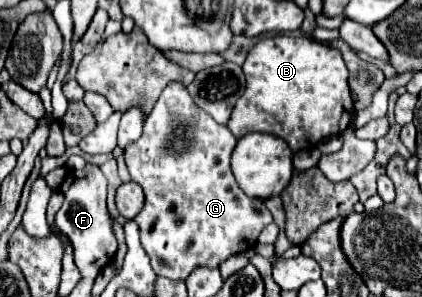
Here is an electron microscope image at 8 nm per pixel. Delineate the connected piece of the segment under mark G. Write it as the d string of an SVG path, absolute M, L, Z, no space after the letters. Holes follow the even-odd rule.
M171 82L163 90L155 108L151 110L143 126L143 136L127 146L125 150L127 168L131 172L131 178L145 192L145 206L137 214L135 222L141 230L141 244L149 254L151 266L157 276L165 276L171 280L185 280L197 266L217 268L229 256L253 248L257 244L259 232L273 222L271 212L267 210L263 200L249 198L247 194L243 194L243 190L239 190L233 178L229 158L235 144L237 138L231 134L227 126L217 124L215 120L211 120L211 116L201 112L193 104L183 84L179 86L179 82ZM175 126L183 126L183 138L187 138L187 150L183 150L183 154L171 154L171 150L167 150L167 146L171 146L171 134L175 134Z

